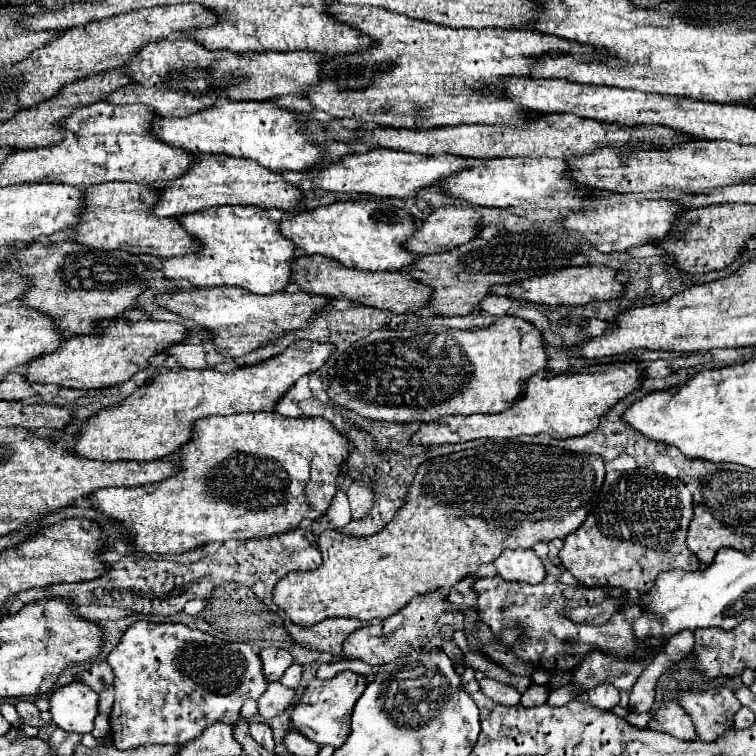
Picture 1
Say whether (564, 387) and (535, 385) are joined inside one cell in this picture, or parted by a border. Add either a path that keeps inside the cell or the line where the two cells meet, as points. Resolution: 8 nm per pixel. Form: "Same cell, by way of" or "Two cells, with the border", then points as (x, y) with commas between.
Same cell, by way of (554, 396)

